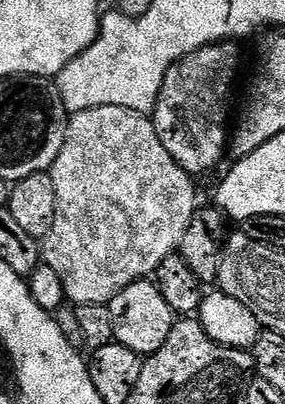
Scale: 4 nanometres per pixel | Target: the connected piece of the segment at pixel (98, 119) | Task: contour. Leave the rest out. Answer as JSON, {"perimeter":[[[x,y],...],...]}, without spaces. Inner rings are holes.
{"perimeter":[[[96,106],[83,112],[73,113],[70,117],[64,150],[60,150],[49,173],[56,186],[56,206],[58,209],[56,210],[56,218],[52,222],[52,230],[41,241],[40,247],[44,253],[44,264],[51,267],[52,270],[56,270],[60,282],[63,283],[65,299],[74,306],[79,304],[109,305],[110,299],[116,294],[120,294],[120,290],[124,290],[132,282],[153,277],[160,262],[164,262],[164,258],[175,255],[181,249],[184,230],[188,230],[188,222],[192,222],[194,213],[200,204],[197,194],[194,193],[195,181],[189,172],[185,172],[174,161],[172,154],[168,154],[168,150],[164,150],[164,142],[160,142],[160,138],[156,134],[153,119],[149,115],[133,112],[127,108]]]}

